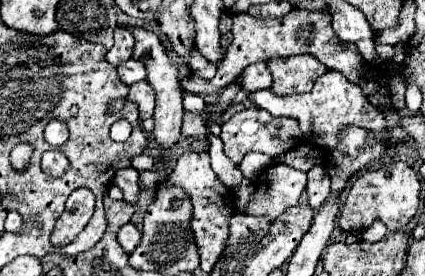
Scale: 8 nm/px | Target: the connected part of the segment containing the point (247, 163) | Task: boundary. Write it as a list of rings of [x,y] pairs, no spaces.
[[[246,153],[244,159],[242,159],[242,163],[238,167],[240,167],[240,171],[242,171],[242,175],[246,179],[252,179],[252,177],[255,177],[264,168],[269,166],[270,161],[272,159],[264,153]]]

